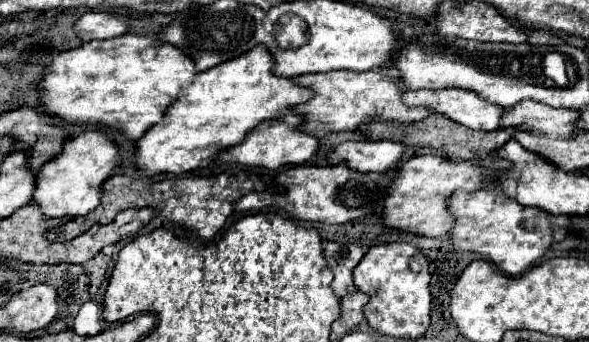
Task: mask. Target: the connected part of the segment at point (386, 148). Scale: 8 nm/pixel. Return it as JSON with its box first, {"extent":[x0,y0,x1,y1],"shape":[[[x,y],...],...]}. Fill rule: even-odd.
{"extent":[328,140,404,172],"shape":[[[390,140],[344,142],[334,146],[328,160],[332,164],[348,164],[358,172],[388,172],[402,160],[404,148],[404,144]]]}

